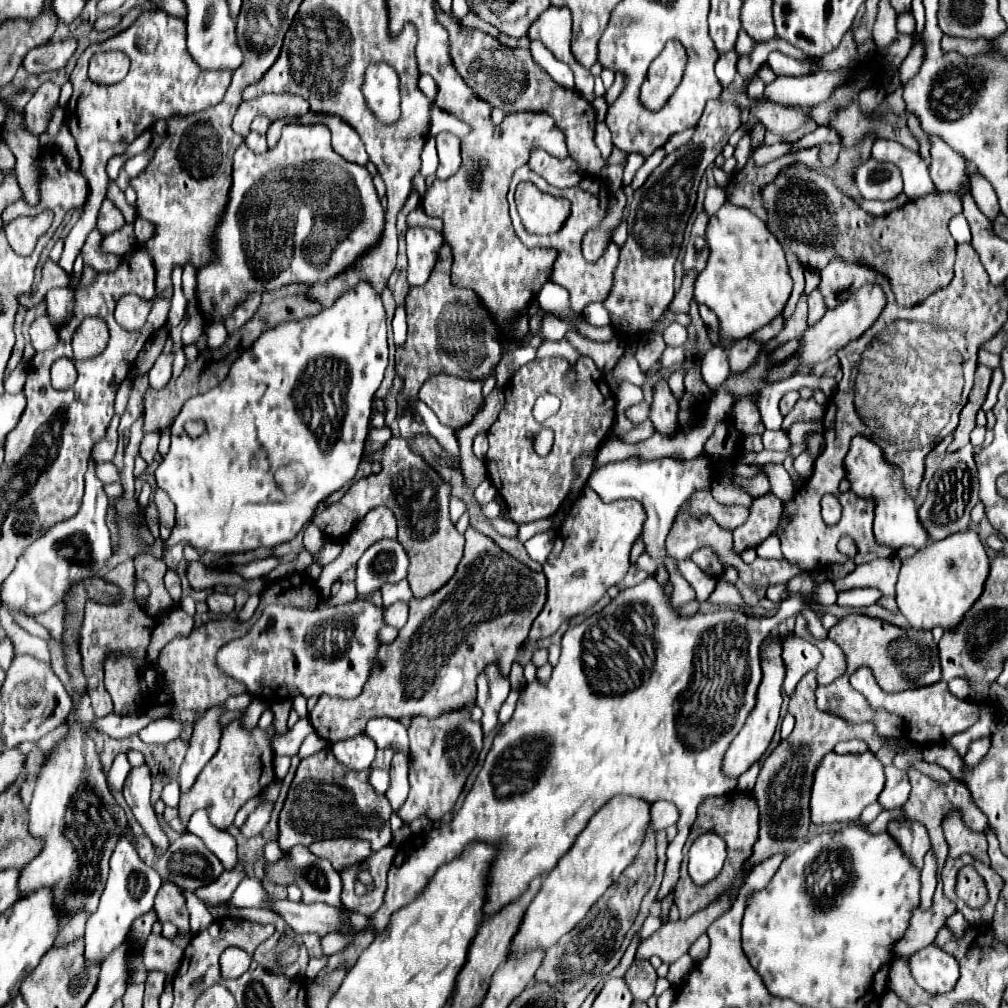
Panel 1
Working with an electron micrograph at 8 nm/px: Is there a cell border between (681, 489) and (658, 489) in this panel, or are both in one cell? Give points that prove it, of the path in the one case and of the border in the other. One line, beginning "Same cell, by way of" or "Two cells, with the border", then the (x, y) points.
Same cell, by way of (682, 491)

